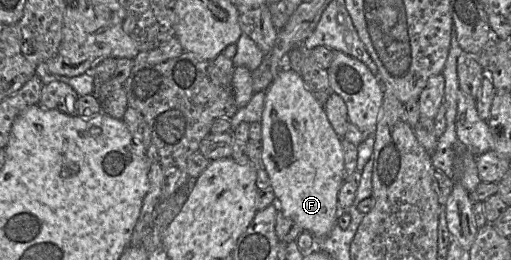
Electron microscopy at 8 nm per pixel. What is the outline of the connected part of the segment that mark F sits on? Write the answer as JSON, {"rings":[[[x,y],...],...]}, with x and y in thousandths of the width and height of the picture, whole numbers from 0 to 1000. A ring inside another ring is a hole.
{"rings":[[[569,262],[544,273],[519,350],[519,396],[511,458],[513,631],[521,654],[538,746],[540,804],[577,850],[593,885],[618,912],[644,904],[659,862],[661,746],[673,700],[673,608],[667,531],[642,465],[634,412],[613,369],[587,281]]]}

